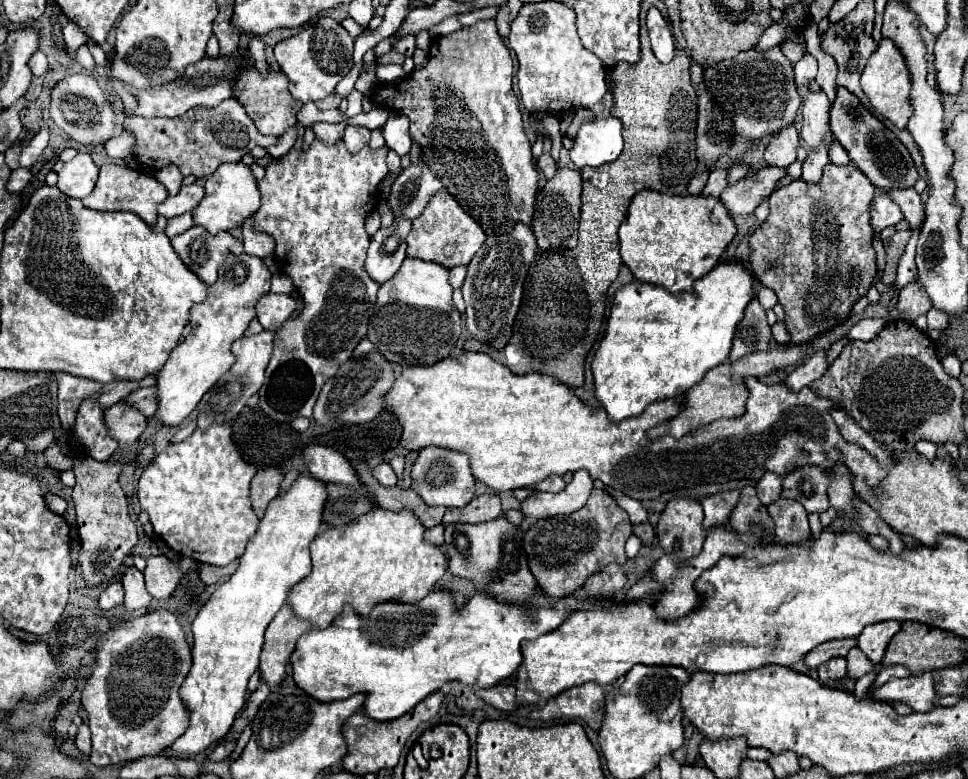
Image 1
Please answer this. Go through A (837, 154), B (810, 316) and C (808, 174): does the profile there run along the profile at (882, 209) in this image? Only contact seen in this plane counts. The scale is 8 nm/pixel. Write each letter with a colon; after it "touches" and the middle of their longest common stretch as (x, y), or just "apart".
A: apart
B: touches (868, 214)
C: apart

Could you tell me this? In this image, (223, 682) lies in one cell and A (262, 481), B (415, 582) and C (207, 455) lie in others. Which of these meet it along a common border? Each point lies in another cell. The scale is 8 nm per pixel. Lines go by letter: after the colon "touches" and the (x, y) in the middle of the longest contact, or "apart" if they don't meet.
A: touches (267, 507)
B: touches (308, 574)
C: touches (250, 538)

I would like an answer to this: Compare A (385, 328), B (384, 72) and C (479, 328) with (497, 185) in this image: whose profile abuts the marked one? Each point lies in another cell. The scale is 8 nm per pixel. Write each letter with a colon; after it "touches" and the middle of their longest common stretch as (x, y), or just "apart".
A: apart
B: touches (393, 81)
C: touches (511, 229)

